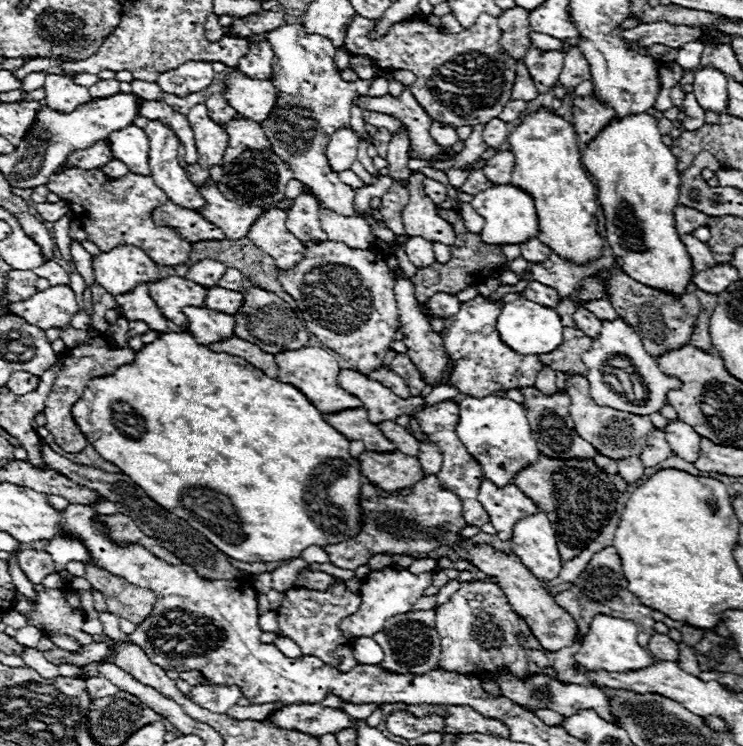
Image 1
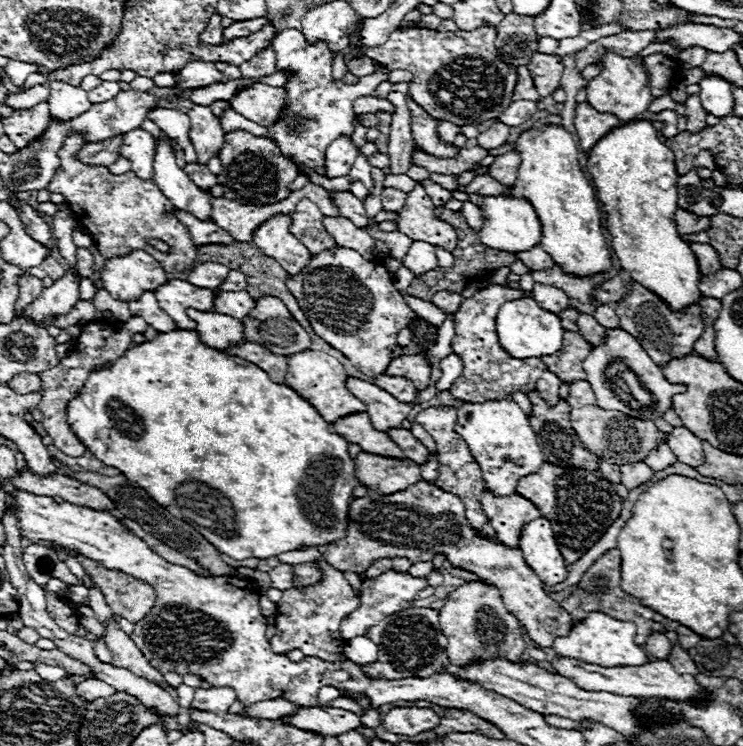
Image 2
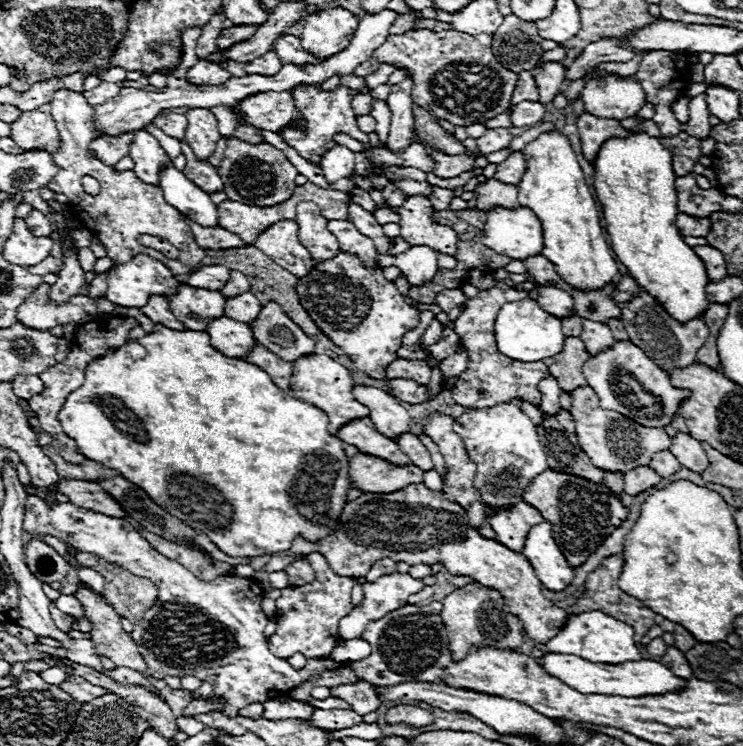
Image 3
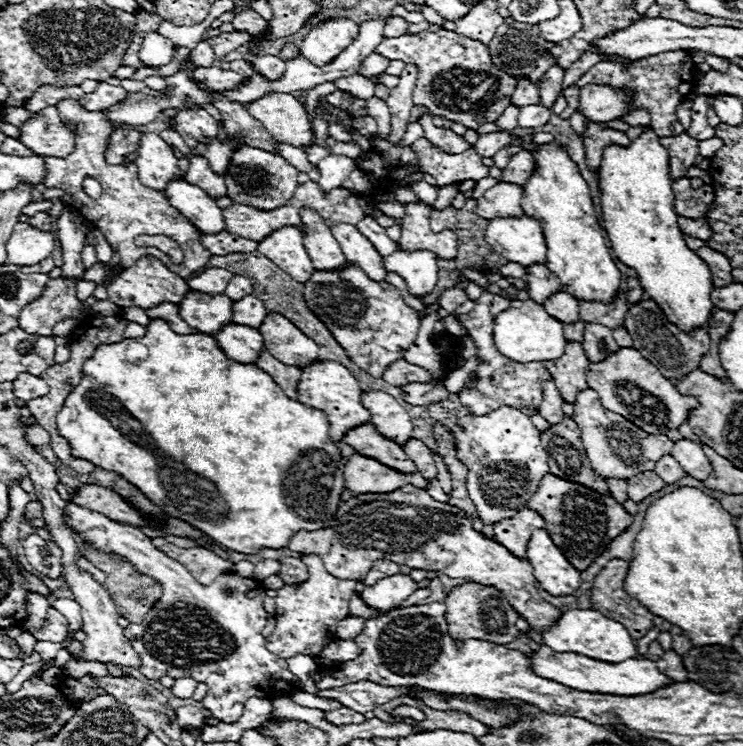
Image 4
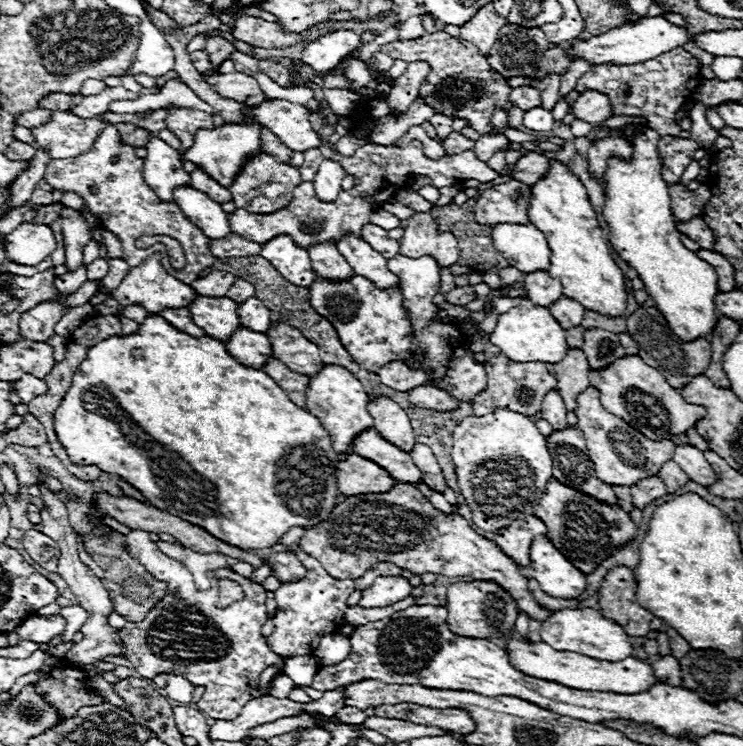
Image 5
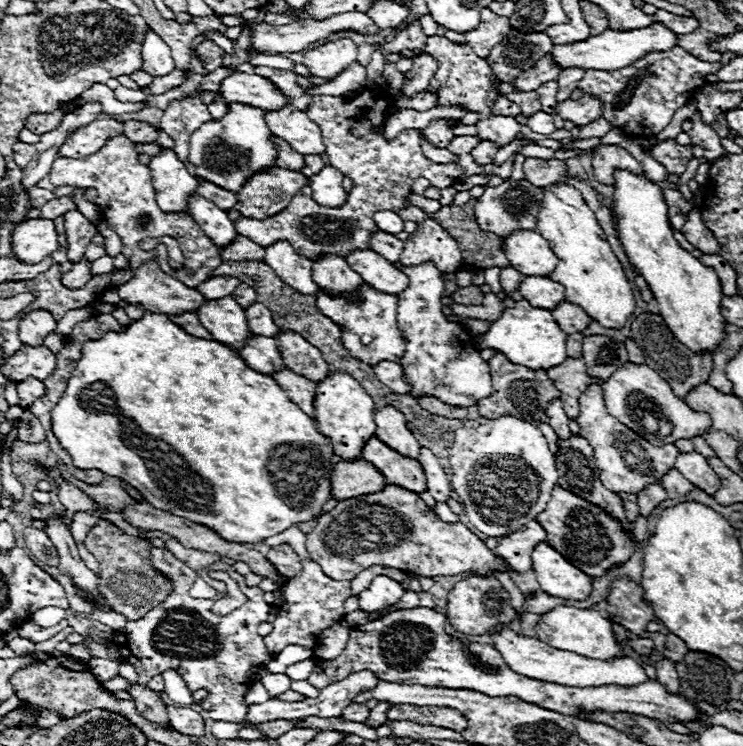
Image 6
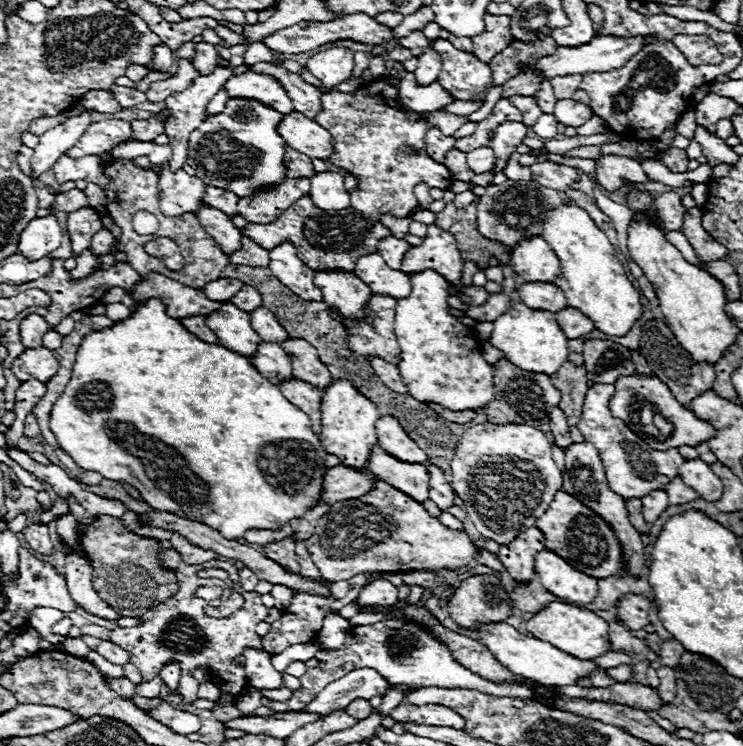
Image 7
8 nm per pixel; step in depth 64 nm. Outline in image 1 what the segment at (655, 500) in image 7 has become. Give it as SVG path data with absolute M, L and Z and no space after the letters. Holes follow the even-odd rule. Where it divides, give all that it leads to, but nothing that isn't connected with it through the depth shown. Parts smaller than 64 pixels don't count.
M638 456L618 460L618 472L627 483L634 483L644 476L644 464Z

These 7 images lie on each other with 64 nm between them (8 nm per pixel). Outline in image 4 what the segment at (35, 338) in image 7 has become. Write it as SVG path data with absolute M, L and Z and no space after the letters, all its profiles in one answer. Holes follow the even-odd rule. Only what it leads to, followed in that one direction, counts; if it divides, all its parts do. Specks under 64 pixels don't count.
M56 278L48 280L38 300L24 306L18 322L22 330L30 330L30 334L52 334L52 328L66 318L86 320L90 312L84 306L86 302L76 298L76 282Z

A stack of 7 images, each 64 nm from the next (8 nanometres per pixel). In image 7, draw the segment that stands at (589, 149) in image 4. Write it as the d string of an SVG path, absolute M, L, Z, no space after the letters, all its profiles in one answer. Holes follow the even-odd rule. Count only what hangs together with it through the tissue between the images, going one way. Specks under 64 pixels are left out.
M600 156L596 160L596 182L604 190L620 190L622 178L628 178L634 184L646 184L648 176L644 174L642 166L628 158L628 156Z

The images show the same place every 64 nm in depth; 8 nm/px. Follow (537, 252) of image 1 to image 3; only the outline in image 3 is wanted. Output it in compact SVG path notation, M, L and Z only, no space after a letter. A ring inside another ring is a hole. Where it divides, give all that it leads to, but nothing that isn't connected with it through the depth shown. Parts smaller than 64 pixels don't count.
M542 254L528 256L522 262L524 262L528 274L534 278L536 286L548 286L548 284L560 280L558 274L556 274L556 270L554 270L554 264L546 256L542 256Z

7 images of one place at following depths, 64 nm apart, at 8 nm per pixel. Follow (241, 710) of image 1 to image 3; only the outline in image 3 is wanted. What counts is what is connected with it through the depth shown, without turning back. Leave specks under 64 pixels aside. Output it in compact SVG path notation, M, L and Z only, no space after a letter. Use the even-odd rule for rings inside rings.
M274 698L264 702L262 718L308 718L310 710L314 710L308 704L294 702L292 698Z

